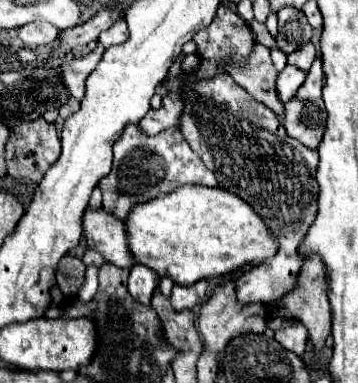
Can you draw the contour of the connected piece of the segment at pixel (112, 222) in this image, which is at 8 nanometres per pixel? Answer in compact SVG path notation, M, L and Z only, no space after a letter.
M87 208L83 214L85 242L89 250L97 250L105 262L115 264L119 268L131 268L133 256L127 246L127 234L121 220L115 214L107 214L107 210L91 210Z

